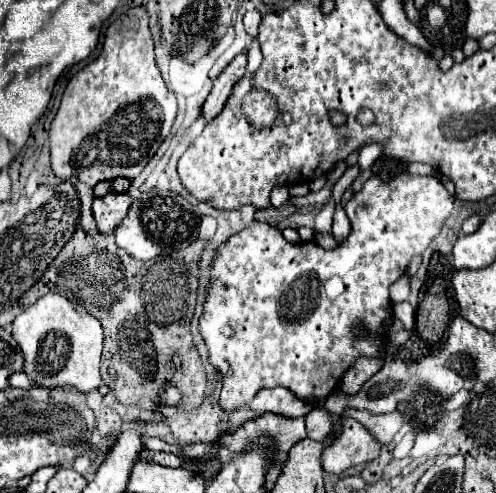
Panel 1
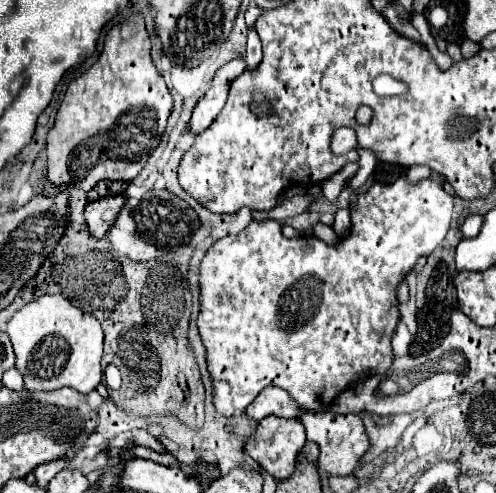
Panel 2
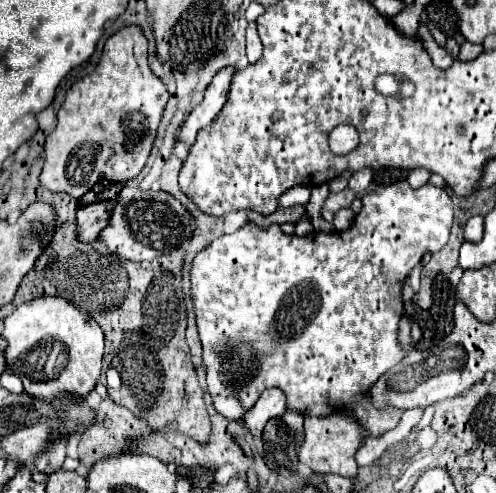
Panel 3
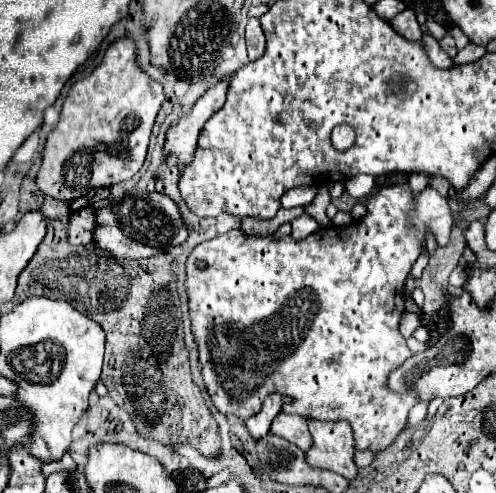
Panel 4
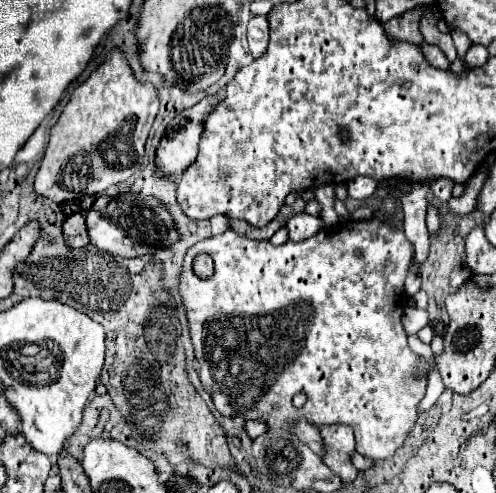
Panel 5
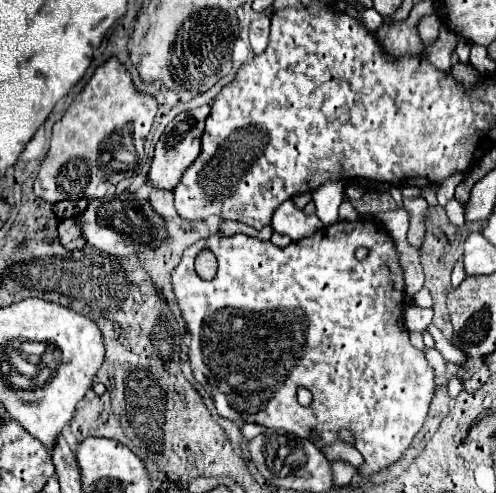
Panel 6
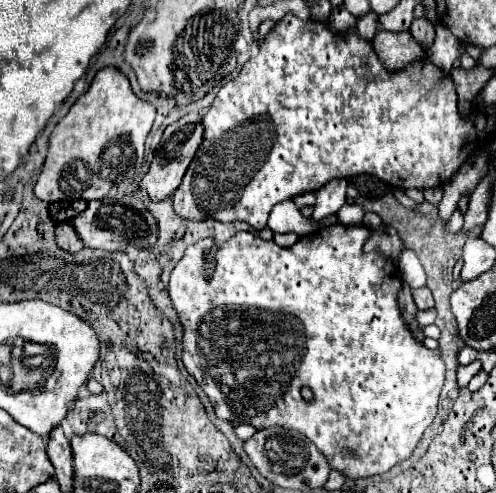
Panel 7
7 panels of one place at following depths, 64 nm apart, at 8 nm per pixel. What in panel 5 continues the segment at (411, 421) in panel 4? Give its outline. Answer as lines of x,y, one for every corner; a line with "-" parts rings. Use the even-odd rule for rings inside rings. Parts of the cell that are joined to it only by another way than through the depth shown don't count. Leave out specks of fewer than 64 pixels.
432,374
432,378
428,380
428,390
426,390
426,396
424,400
418,404
418,412
424,414
426,410
430,410
430,406
440,398
440,394
444,392
444,386
440,384
440,376

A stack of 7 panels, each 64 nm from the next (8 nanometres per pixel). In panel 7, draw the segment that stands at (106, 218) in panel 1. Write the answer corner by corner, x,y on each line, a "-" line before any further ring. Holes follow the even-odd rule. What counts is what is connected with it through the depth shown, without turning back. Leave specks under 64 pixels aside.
60,222
60,224
56,226
56,242
58,242
58,246
60,246
62,250
66,250
66,252
70,252
70,254
80,252
80,250
84,248
82,240
78,238
78,234
76,234
76,230
72,228
70,222

